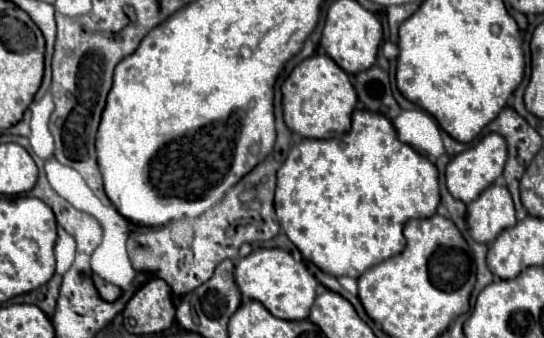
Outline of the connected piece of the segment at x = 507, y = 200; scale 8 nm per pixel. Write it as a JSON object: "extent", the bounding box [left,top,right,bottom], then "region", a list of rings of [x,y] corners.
{"extent":[467,184,515,244],"region":[[[493,184],[467,204],[467,228],[477,242],[491,244],[501,230],[515,226],[515,222],[513,200],[505,186]]]}

